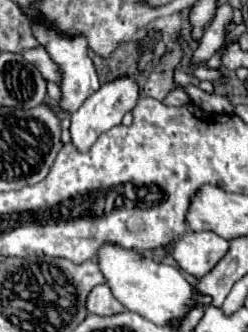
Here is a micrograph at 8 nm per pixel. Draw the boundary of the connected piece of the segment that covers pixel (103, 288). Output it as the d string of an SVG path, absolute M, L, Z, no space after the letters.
M99 284L91 290L89 298L87 298L87 310L91 314L99 314L99 316L111 316L111 314L119 314L125 308L113 298L111 290L107 284Z

